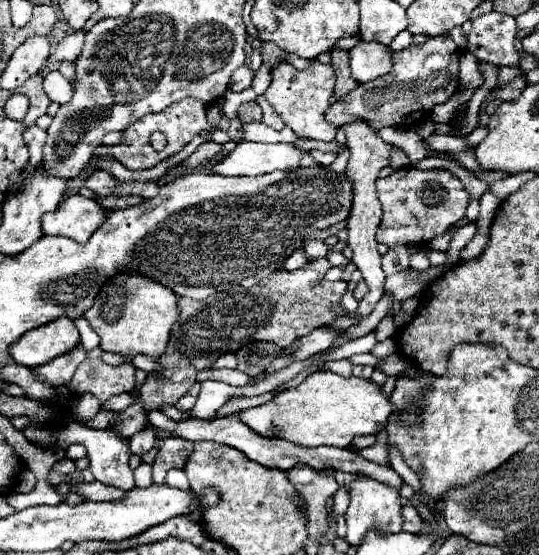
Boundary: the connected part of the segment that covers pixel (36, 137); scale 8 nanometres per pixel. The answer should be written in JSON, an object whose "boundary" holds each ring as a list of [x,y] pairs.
{"boundary":[[[31,126],[29,130],[25,130],[25,134],[27,134],[27,146],[29,146],[29,152],[31,152],[29,164],[31,164],[31,166],[37,166],[37,162],[41,160],[43,144],[45,144],[45,130],[41,130],[39,126]]]}

